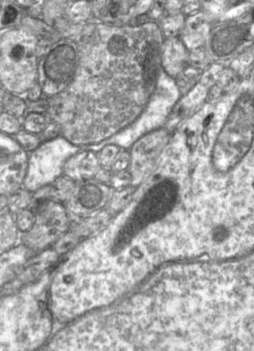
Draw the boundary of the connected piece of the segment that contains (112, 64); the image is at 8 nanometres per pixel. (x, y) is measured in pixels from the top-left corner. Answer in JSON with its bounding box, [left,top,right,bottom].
[47,19,165,145]

